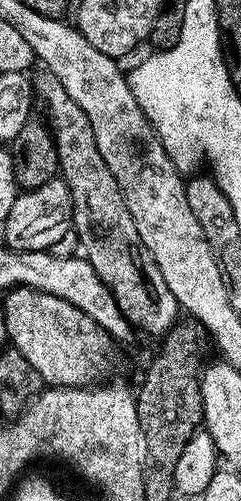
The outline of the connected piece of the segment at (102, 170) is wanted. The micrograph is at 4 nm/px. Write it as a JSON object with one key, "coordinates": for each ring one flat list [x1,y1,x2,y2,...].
{"coordinates":[[42,70,32,80,35,97,46,107,45,119,50,125,56,142,56,154,58,155,58,170,61,179,65,180,72,206,74,207,74,219,72,229,78,236,78,243,84,258,96,270,96,274,108,286,108,290,116,298,124,318,129,322,131,329,147,332,150,336,165,337,166,333,174,327,180,316,180,309,172,290,168,290,168,282,164,282,164,274,156,266,152,254,148,254,148,246,140,242,140,233,136,231,136,222,132,222,132,214,128,214,128,206,120,194,120,186,116,186,116,178,112,178,112,170,108,170,108,162,96,146,96,134,92,134,92,122,88,122,88,114,68,98,68,90,60,86,60,78,56,74]]}

